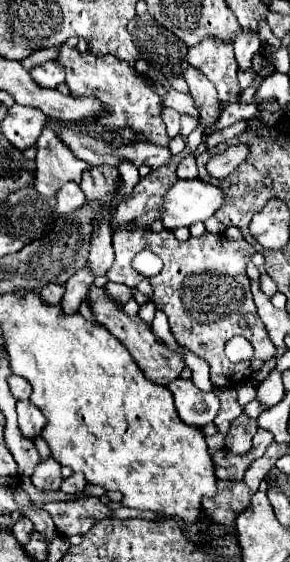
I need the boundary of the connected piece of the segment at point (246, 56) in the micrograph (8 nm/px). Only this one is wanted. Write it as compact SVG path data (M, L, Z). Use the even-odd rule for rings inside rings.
M241 33L239 37L235 37L235 57L237 57L237 65L241 67L241 71L251 71L251 59L253 55L259 51L261 41L257 35L245 35Z

